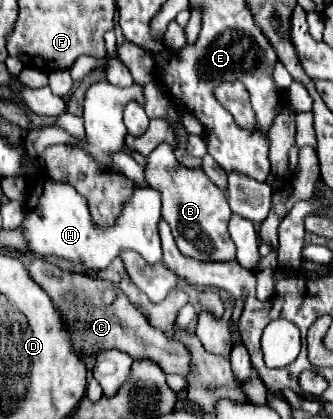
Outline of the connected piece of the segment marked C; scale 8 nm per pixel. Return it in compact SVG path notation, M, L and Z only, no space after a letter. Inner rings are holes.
M32 260L30 264L30 276L44 288L44 292L54 300L54 304L60 308L64 322L68 328L72 328L74 334L74 342L80 350L88 352L88 354L96 354L98 348L100 350L108 350L108 348L120 348L122 352L128 352L132 358L140 360L140 358L150 358L156 364L160 364L160 368L166 374L180 374L182 378L188 378L192 372L192 356L190 350L176 338L166 336L162 330L150 326L146 322L146 318L130 304L130 300L126 298L124 292L118 290L118 286L114 286L112 282L106 280L92 280L84 274L76 274L70 270L64 270L60 266L54 266L46 260ZM106 288L116 290L118 298L112 306L106 306L102 302L102 292Z

